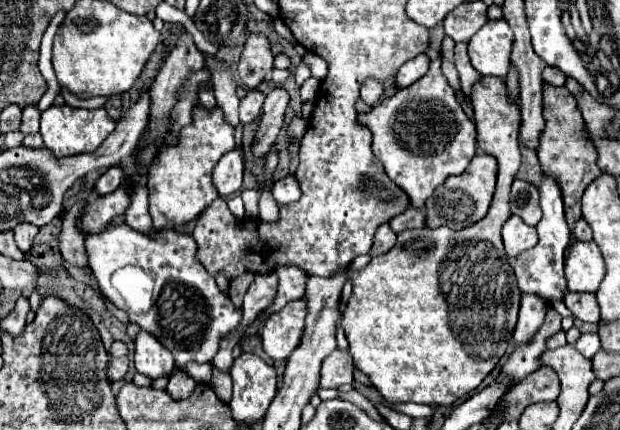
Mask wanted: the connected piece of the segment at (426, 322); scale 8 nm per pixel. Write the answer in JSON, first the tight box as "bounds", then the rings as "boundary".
{"bounds":[342,77,522,405],"boundary":[[[482,77],[474,89],[472,89],[472,107],[474,107],[474,119],[476,119],[476,131],[478,131],[478,147],[492,155],[498,161],[498,179],[496,179],[496,191],[494,191],[494,199],[492,199],[492,207],[486,215],[486,219],[474,223],[468,229],[462,231],[450,231],[448,227],[440,227],[440,229],[406,229],[402,233],[398,233],[398,241],[396,245],[386,253],[386,255],[378,255],[372,257],[370,263],[360,269],[358,273],[352,275],[354,281],[354,289],[352,295],[346,303],[346,309],[342,313],[342,329],[346,333],[346,339],[350,343],[350,353],[354,359],[354,365],[368,375],[368,379],[372,381],[372,385],[380,391],[380,395],[388,401],[388,403],[402,403],[402,401],[412,401],[412,403],[426,403],[426,405],[452,405],[456,399],[468,395],[470,391],[474,391],[482,379],[498,365],[500,357],[508,351],[510,347],[510,339],[512,339],[512,331],[516,327],[516,319],[518,319],[518,309],[520,309],[520,297],[522,293],[516,287],[516,277],[512,271],[512,265],[508,263],[508,257],[504,253],[504,245],[502,245],[502,235],[500,229],[504,225],[504,221],[512,215],[508,209],[508,199],[510,199],[510,185],[520,169],[520,139],[518,139],[518,129],[520,129],[520,105],[518,101],[512,101],[508,91],[506,91],[506,81],[498,79],[498,77]]]}

